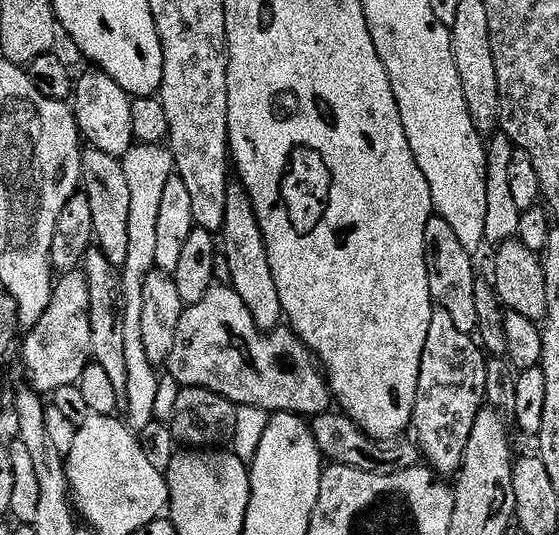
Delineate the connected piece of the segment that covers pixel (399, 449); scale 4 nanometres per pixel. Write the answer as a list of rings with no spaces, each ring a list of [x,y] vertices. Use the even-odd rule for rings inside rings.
[[[329,410],[323,412],[321,416],[311,417],[310,427],[320,455],[329,465],[341,464],[370,474],[389,476],[404,468],[417,467],[421,459],[420,450],[411,439],[400,438],[395,442],[376,440],[362,431],[349,416],[336,410]]]

